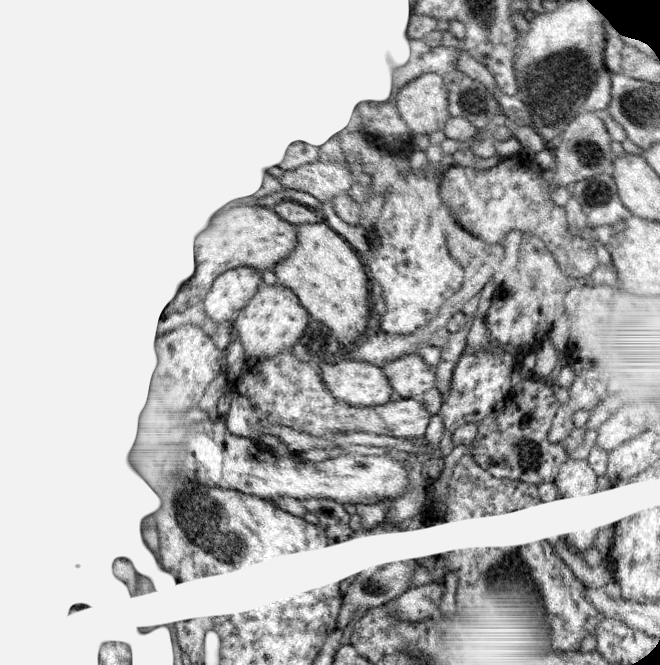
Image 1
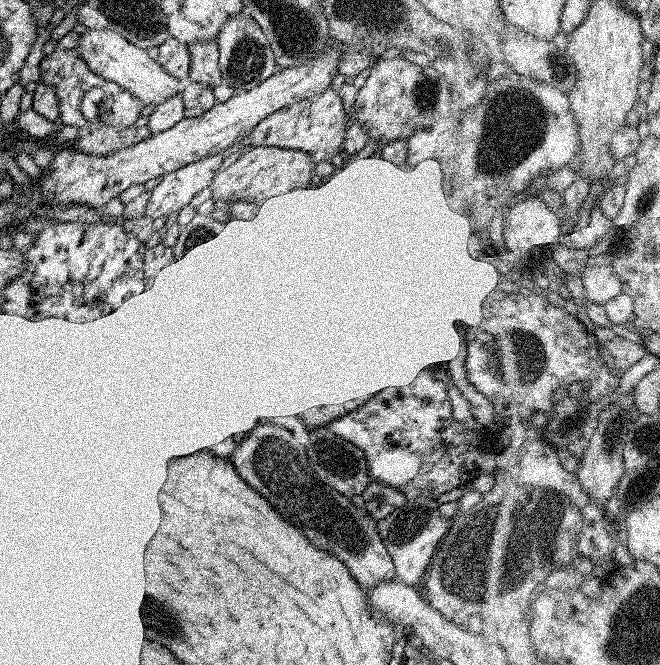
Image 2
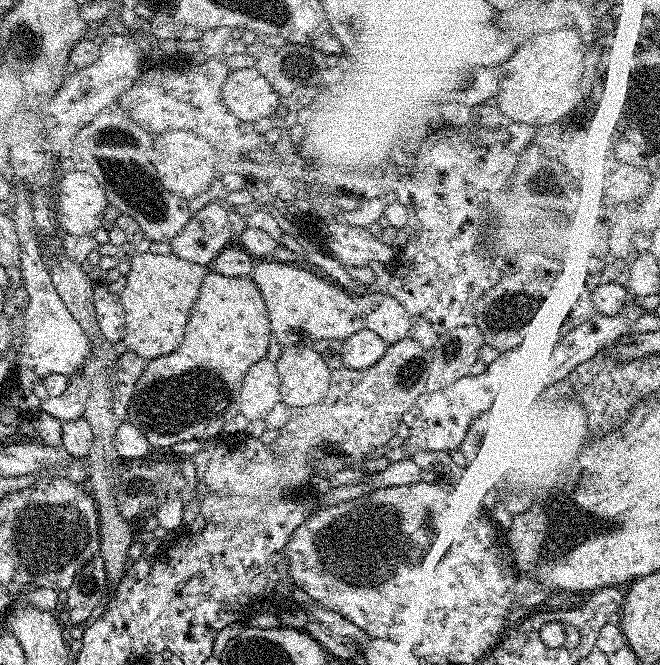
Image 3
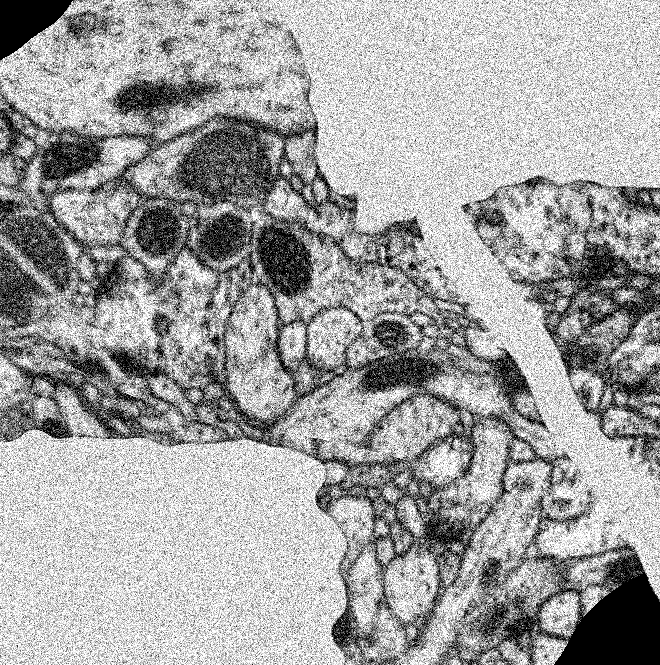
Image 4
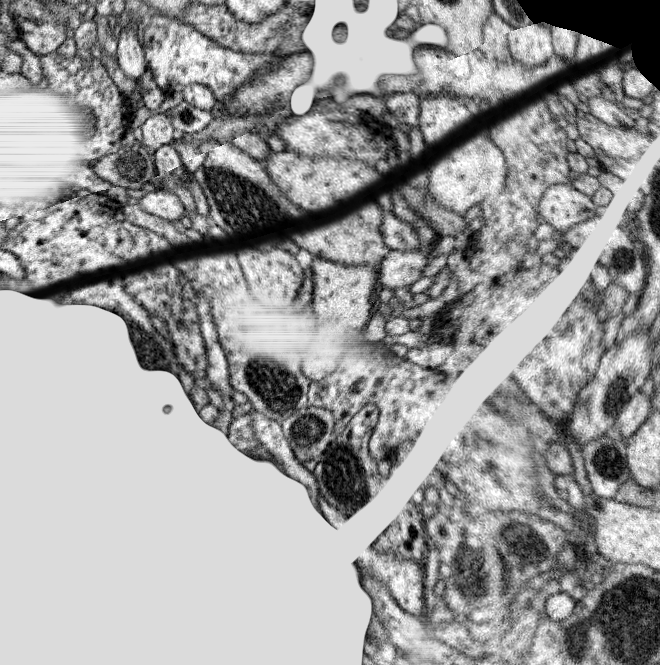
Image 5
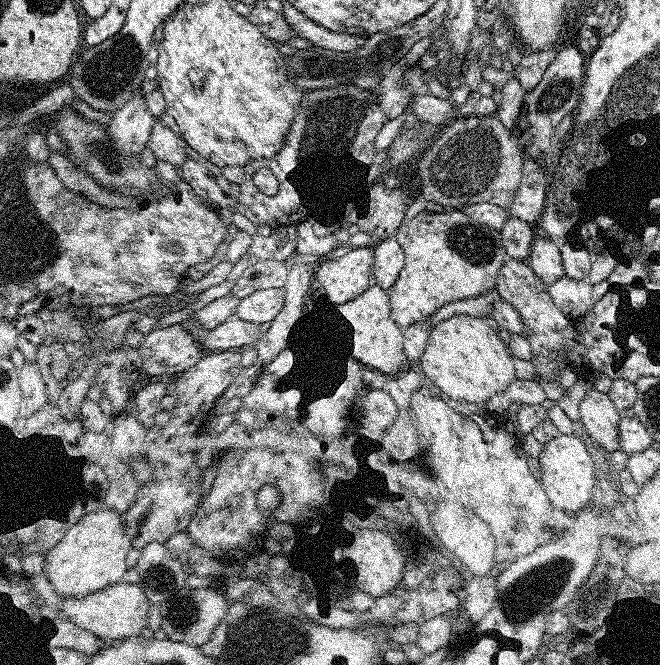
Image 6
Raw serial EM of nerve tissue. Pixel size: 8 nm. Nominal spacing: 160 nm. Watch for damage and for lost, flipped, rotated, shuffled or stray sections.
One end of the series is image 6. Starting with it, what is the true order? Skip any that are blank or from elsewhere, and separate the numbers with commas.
6, 1, 3, 5, 4, 2

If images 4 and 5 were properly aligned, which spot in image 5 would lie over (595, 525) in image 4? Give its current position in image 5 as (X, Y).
(183, 48)

